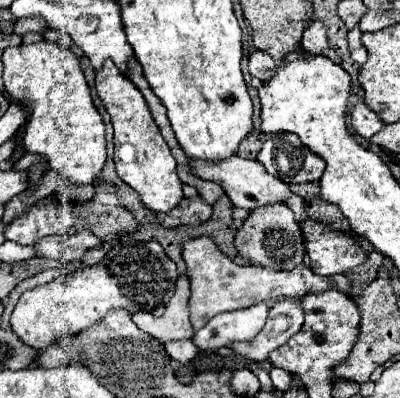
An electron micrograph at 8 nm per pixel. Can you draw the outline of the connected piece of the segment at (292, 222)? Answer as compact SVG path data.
M268 204L268 208L256 208L256 212L248 214L248 218L236 232L234 244L240 256L248 258L252 264L266 266L272 270L294 268L296 264L302 264L306 254L300 226L294 218L294 212L286 204Z

